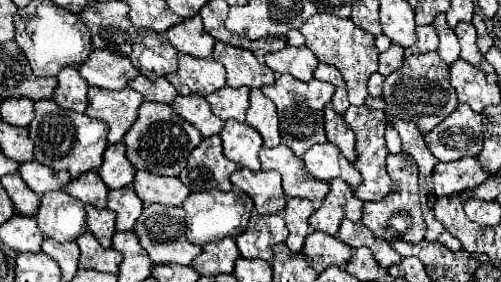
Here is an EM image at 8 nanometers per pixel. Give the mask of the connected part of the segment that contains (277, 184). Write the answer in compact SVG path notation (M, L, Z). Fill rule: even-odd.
M239 168L231 174L231 182L255 202L255 210L261 216L279 214L285 208L287 198L281 188L281 176L275 170L251 172L247 168Z

